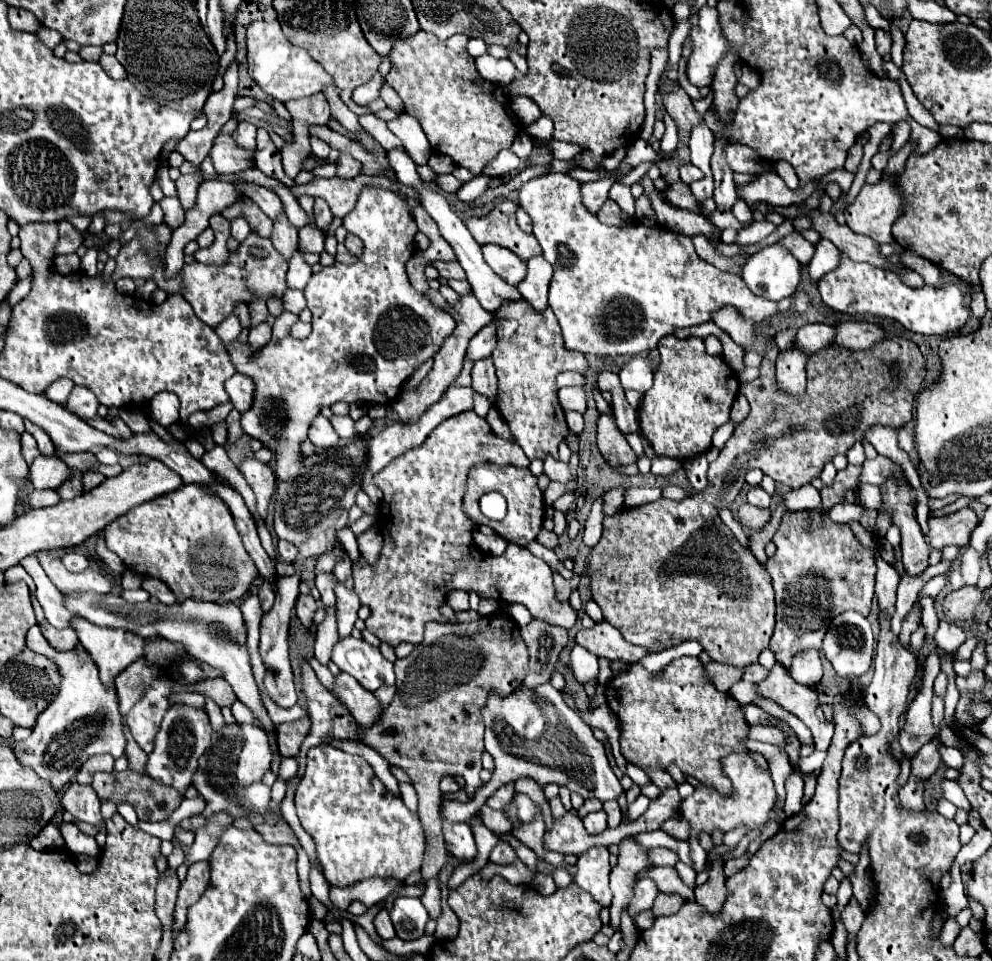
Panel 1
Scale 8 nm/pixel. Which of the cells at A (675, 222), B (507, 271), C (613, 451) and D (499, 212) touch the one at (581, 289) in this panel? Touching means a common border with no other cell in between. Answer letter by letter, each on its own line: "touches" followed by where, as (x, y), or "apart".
A: touches (673, 230)
B: apart
C: apart
D: touches (538, 242)

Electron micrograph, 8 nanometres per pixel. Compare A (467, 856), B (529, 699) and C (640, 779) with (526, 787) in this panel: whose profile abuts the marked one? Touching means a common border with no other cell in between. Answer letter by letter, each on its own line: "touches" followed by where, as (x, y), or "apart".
A: apart
B: touches (532, 778)
C: apart

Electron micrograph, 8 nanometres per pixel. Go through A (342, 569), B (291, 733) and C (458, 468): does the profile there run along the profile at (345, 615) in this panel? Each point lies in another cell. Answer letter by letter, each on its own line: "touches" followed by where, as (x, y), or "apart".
A: touches (345, 585)
B: apart
C: touches (358, 597)

